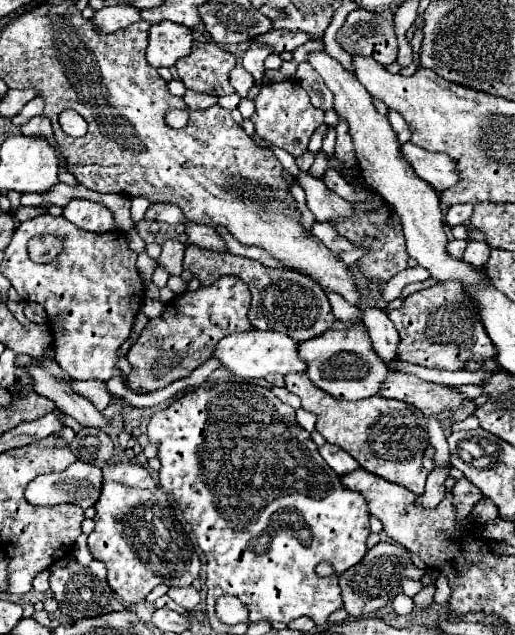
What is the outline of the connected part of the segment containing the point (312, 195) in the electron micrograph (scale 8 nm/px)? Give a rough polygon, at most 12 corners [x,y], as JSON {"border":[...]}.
{"border":[[299,172],[307,208],[315,220],[353,216],[353,204],[319,178]]}

